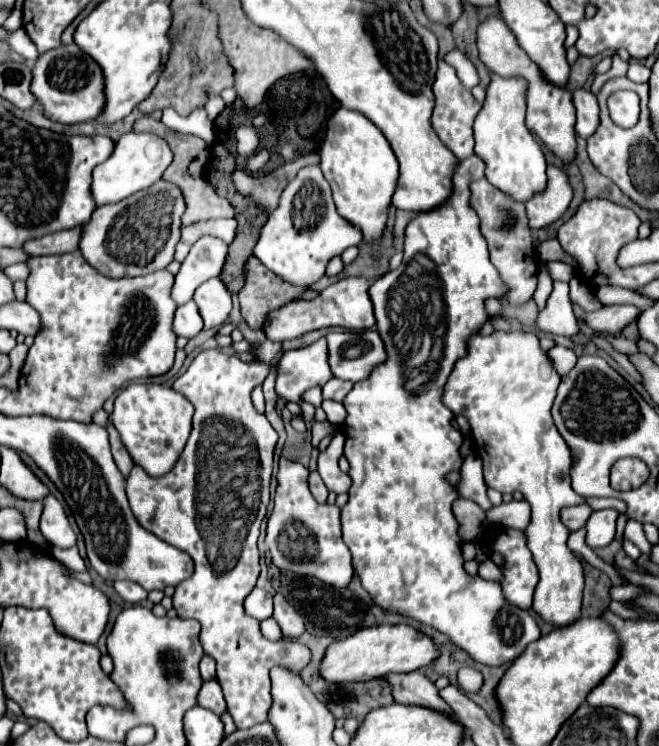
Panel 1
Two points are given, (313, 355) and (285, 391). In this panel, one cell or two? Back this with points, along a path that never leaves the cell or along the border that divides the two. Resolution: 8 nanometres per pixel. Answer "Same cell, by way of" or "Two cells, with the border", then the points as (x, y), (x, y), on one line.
Same cell, by way of (301, 377)

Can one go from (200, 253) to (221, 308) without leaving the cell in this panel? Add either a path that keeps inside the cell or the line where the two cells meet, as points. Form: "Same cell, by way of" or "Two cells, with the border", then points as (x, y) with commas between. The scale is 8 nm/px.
Two cells, with the border (192, 300), (194, 292), (197, 290), (197, 287), (199, 287), (199, 285), (202, 285), (205, 281), (208, 281), (213, 277), (220, 276)

